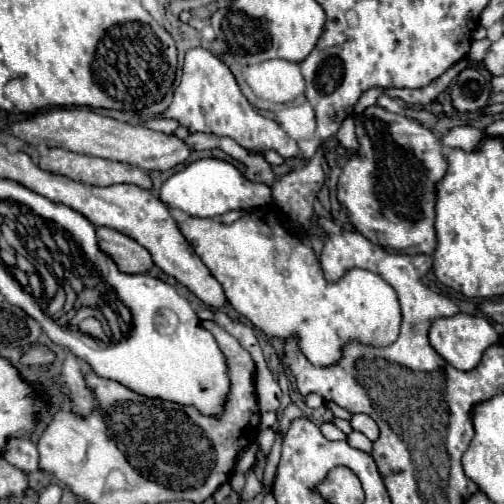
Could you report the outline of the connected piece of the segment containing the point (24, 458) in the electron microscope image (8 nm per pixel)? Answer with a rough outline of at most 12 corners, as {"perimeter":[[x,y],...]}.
{"perimeter":[[7,438],[3,458],[23,472],[39,470],[37,446]]}

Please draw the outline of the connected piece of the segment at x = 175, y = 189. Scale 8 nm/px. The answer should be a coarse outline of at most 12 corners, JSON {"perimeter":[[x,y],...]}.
{"perimeter":[[201,158],[159,198],[189,216],[271,204],[271,188],[233,164]]}

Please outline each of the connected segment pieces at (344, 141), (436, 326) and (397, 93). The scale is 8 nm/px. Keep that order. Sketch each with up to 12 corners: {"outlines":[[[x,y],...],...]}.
{"outlines":[[[353,118],[343,120],[337,140],[349,150],[359,150]],[[485,316],[433,320],[429,344],[457,370],[473,370],[499,334]],[[451,66],[425,88],[389,88],[391,98],[411,106],[431,104],[463,68]]]}

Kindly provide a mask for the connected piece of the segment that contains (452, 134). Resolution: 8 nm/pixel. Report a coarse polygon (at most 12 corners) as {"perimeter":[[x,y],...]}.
{"perimeter":[[471,126],[441,136],[443,148],[475,150],[485,134]]}

